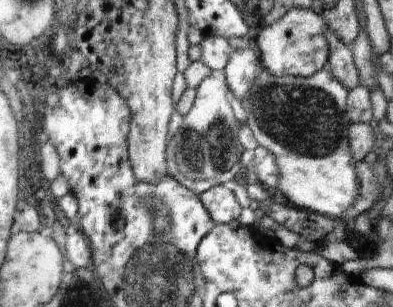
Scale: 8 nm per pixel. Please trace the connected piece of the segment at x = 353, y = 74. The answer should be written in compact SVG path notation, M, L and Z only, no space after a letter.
M329 25L325 29L324 35L329 47L328 65L331 73L337 77L337 81L341 81L341 85L347 87L348 91L355 89L360 82L353 60L352 47L341 43L339 37L329 29Z

